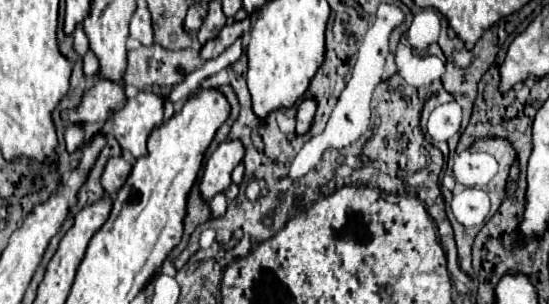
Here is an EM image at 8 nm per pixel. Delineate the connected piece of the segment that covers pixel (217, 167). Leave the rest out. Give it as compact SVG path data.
M227 139L213 151L209 161L205 163L203 179L199 185L205 201L209 201L213 195L225 191L231 185L231 173L243 161L243 155L245 147L239 139Z

